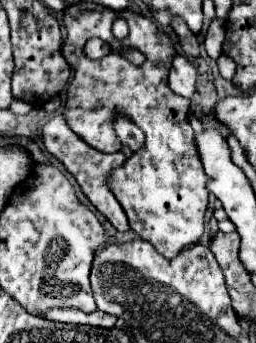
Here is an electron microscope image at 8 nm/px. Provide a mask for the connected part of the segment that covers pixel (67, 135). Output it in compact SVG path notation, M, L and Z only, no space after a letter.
M57 114L55 118L51 118L45 126L43 126L43 144L47 148L47 152L51 152L57 160L61 160L61 164L73 174L73 178L77 180L77 184L81 186L83 194L89 198L89 202L113 224L113 228L117 232L125 232L129 230L129 222L127 216L123 212L123 208L119 206L119 202L115 200L115 196L109 192L109 188L105 186L105 178L109 176L109 172L117 166L121 166L125 162L125 154L121 152L113 152L113 154L101 154L95 148L91 148L89 144L85 144L83 140L77 138L77 134L67 128L63 114Z

